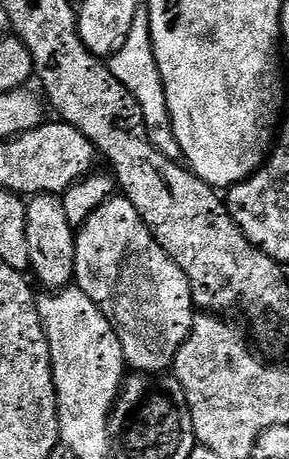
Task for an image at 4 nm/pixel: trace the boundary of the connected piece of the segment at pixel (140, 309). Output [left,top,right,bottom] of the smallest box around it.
[74,198,198,376]

